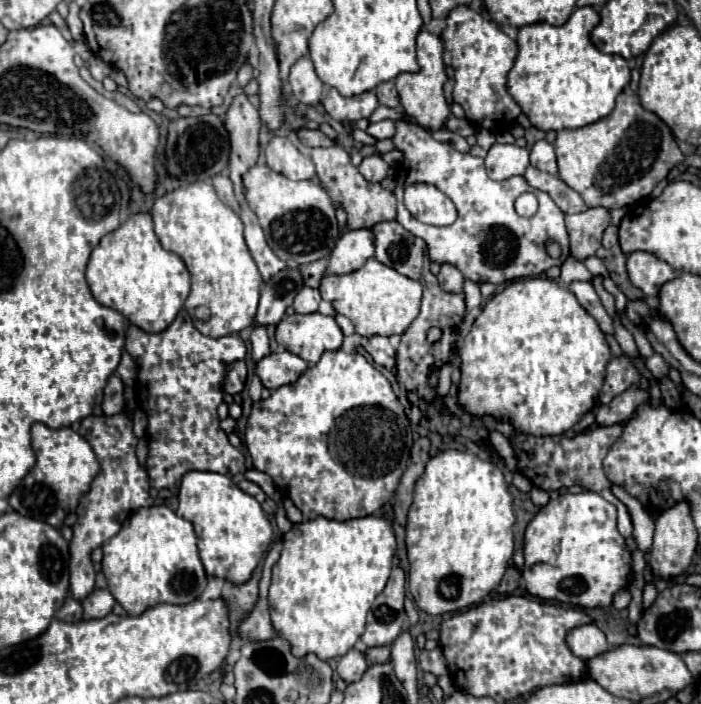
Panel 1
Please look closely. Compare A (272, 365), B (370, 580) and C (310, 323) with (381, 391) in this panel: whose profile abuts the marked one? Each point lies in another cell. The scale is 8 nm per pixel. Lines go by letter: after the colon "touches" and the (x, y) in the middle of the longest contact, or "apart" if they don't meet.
A: touches (289, 383)
B: touches (342, 521)
C: touches (323, 353)

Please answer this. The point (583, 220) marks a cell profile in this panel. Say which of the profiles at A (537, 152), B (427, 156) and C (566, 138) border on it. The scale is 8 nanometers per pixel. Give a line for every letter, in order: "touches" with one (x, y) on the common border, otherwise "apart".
A: apart
B: touches (567, 234)
C: touches (599, 207)

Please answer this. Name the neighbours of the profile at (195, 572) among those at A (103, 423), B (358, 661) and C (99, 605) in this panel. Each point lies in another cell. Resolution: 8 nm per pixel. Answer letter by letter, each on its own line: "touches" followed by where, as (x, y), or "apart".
A: touches (125, 521)
B: apart
C: touches (112, 594)

